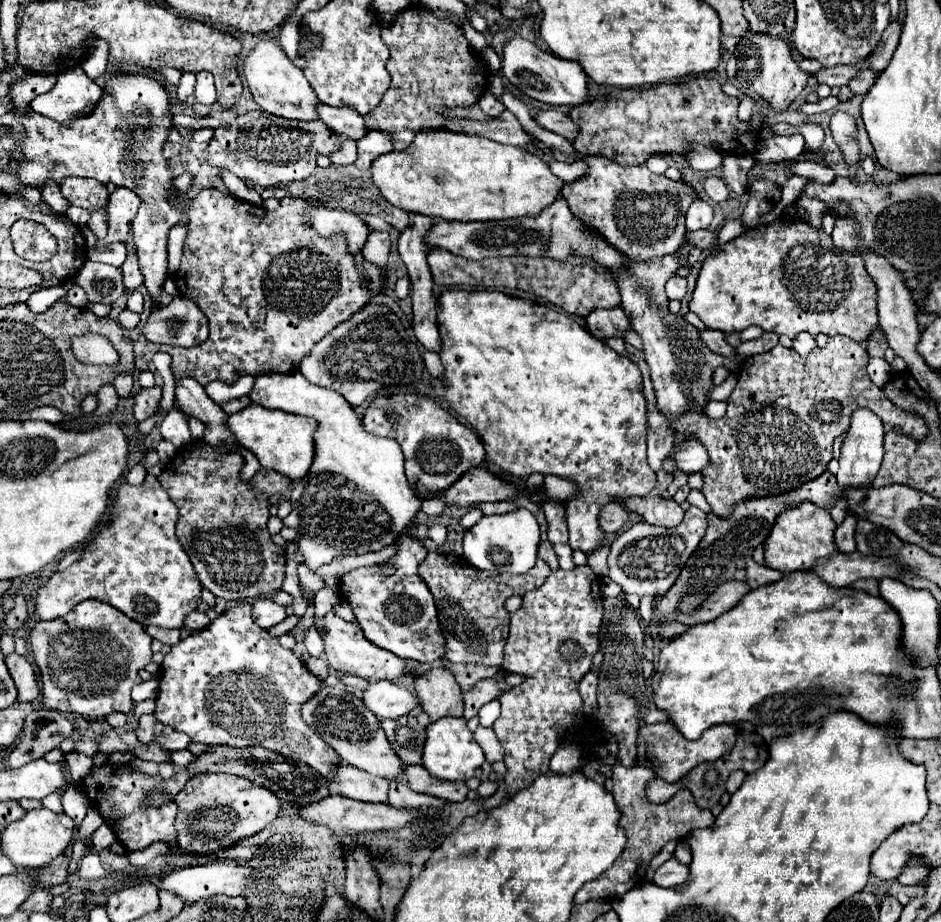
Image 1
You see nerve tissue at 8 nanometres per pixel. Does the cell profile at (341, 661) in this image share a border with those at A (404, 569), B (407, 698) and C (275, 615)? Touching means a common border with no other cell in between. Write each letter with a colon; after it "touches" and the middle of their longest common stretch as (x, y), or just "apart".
A: touches (375, 644)
B: touches (384, 679)
C: apart

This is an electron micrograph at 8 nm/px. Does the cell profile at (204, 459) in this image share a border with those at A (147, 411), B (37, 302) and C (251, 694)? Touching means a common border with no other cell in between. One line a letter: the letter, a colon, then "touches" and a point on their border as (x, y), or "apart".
A: apart
B: apart
C: touches (243, 600)

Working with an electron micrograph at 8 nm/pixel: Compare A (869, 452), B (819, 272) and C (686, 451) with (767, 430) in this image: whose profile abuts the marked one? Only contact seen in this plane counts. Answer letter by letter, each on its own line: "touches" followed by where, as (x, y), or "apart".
A: touches (869, 410)
B: touches (846, 336)
C: touches (705, 450)

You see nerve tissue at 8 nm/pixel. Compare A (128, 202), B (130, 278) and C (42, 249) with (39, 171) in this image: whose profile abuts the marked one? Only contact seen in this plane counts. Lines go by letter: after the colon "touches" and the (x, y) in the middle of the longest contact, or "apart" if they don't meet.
A: touches (138, 206)
B: touches (138, 266)
C: apart

